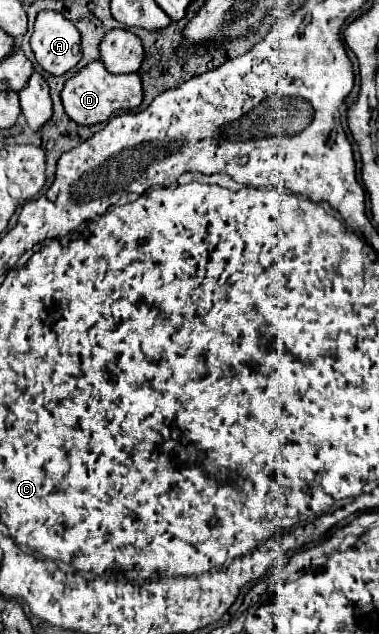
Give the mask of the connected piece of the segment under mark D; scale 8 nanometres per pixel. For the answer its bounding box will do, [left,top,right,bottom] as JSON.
[60,61,142,125]

